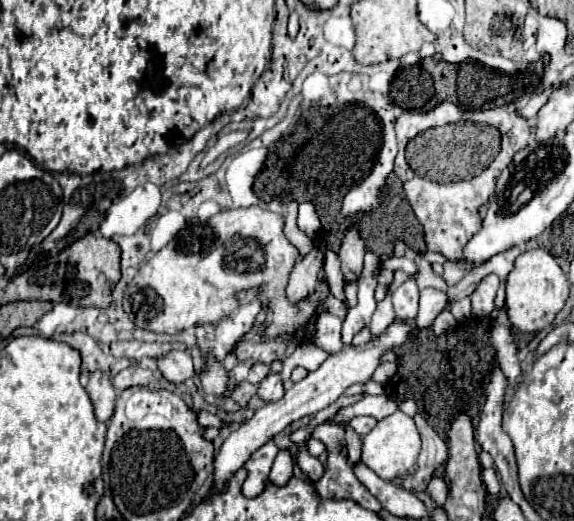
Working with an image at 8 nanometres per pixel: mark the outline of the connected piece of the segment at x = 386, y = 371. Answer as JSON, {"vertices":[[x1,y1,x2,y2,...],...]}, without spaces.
{"vertices":[[383,362,377,370,375,370,375,374,371,376,375,382,381,382,381,384,385,384,393,374,395,374,395,370,397,370,397,364,391,364,391,362]]}

